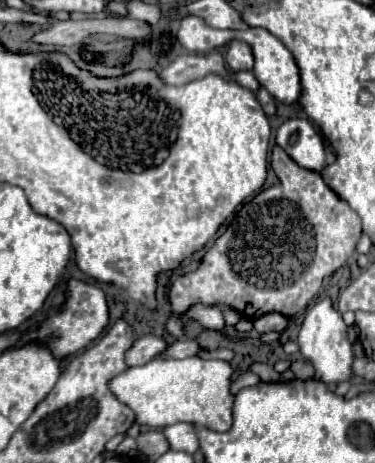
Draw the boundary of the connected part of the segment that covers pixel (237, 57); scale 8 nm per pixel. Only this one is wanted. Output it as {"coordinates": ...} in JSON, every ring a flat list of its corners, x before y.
{"coordinates":[[232,40,230,48,228,48,228,56,226,56,230,68,234,72,240,70,252,70,254,66,254,56,252,56,252,48,250,44,242,42,242,40]]}

